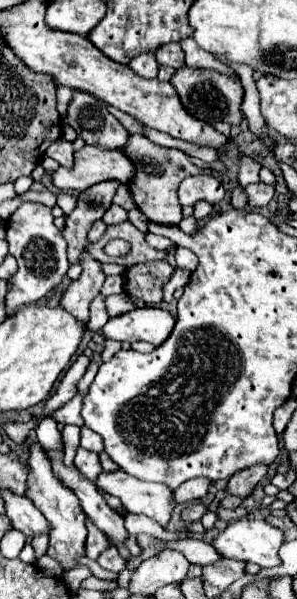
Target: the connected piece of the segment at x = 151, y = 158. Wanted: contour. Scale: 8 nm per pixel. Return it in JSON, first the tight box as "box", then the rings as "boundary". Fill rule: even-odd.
{"box":[126,135,198,225],"boundary":[[[132,135],[126,143],[126,153],[136,165],[136,175],[130,181],[130,191],[138,209],[148,217],[148,221],[162,225],[178,225],[182,221],[182,209],[176,197],[176,189],[182,179],[190,175],[198,175],[198,167],[188,161],[188,157],[180,149],[168,149],[152,143],[146,137]]]}

